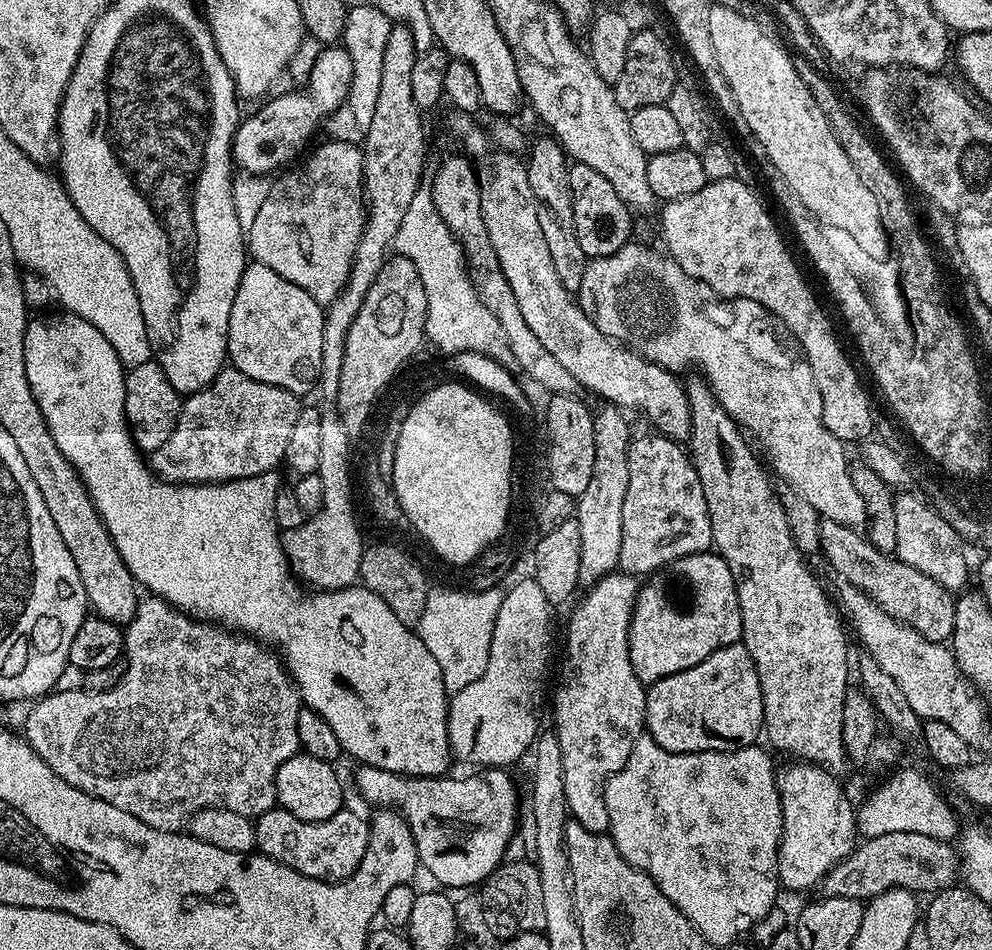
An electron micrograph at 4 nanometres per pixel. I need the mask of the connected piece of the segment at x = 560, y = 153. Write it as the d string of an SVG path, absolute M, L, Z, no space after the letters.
M548 134L536 141L532 153L526 156L530 190L534 190L537 205L546 213L541 215L540 221L546 246L550 250L550 259L554 261L554 270L562 286L566 286L568 292L576 294L582 286L582 274L586 274L590 258L582 250L582 246L578 246L578 234L574 230L574 206L570 198L569 165L564 164L564 160L566 161L564 147Z

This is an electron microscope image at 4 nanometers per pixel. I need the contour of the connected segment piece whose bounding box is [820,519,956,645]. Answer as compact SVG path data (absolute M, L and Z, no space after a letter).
M833 520L820 521L820 552L828 559L829 566L841 576L844 584L853 584L862 590L899 623L913 628L930 642L947 645L951 641L956 602L953 593L938 586L934 578L906 566L906 562L897 560L895 555L879 552L857 529Z

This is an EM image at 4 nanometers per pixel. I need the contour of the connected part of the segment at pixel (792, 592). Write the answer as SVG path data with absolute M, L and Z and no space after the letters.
M697 378L687 381L684 392L690 406L690 434L686 448L698 474L698 482L702 482L702 494L706 494L706 510L710 514L715 551L724 559L726 566L730 566L730 574L734 574L734 586L738 590L742 610L742 643L758 670L762 690L763 735L766 740L768 736L769 742L778 751L785 752L788 758L817 765L825 772L840 774L844 764L849 763L842 742L842 706L850 687L850 641L844 637L844 630L828 606L828 598L820 589L815 574L804 565L805 557L796 548L781 497L778 492L776 496L768 481L765 465L742 435L740 426L722 410L707 380Z

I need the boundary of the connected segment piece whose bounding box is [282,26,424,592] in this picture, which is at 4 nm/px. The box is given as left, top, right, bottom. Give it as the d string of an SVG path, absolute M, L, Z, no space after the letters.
M393 26L390 38L386 38L382 58L382 87L378 90L378 106L374 106L374 119L370 121L370 126L364 129L362 143L366 201L364 233L354 250L348 281L336 295L336 300L326 306L322 326L322 370L318 381L322 427L316 471L322 478L322 506L311 513L302 526L286 528L282 532L289 568L309 589L321 592L353 587L360 580L360 563L366 547L366 540L360 537L356 508L352 505L352 472L348 469L348 459L352 456L353 437L340 421L336 399L342 380L342 354L346 354L346 334L350 330L350 322L354 322L358 310L362 310L362 302L389 255L392 240L398 234L398 226L402 226L406 209L410 207L417 189L422 186L420 174L424 170L424 124L420 121L422 112L416 107L411 89L411 75L417 55L409 29Z

